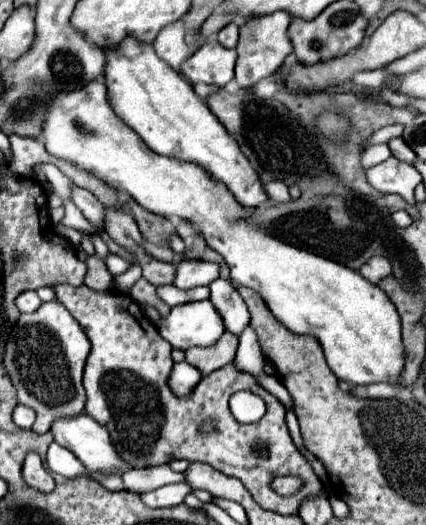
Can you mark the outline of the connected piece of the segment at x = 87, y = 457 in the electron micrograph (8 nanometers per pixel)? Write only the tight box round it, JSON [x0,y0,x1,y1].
[50,414,130,474]

